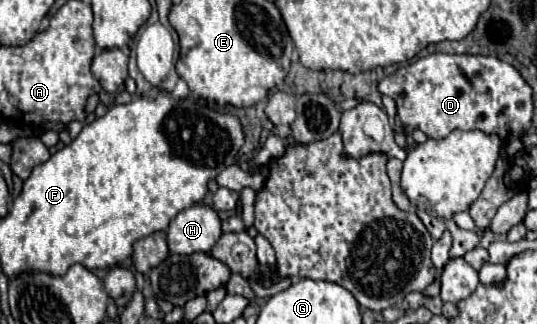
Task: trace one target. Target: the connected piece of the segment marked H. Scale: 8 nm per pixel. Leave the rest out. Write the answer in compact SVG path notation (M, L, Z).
M189 206L181 210L167 228L167 244L171 252L193 254L209 252L221 236L221 222L209 206Z

